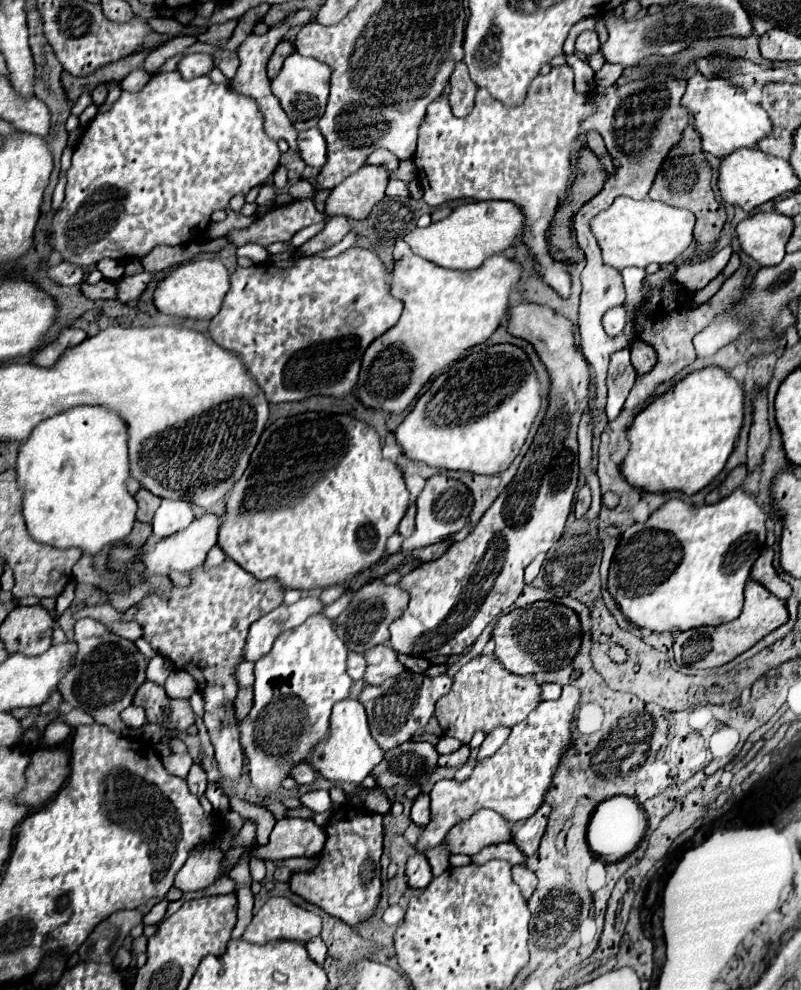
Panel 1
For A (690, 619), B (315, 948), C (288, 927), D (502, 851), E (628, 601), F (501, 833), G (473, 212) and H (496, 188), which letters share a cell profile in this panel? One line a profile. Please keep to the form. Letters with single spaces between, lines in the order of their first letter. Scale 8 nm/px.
A E
B
C
D
F
G
H

